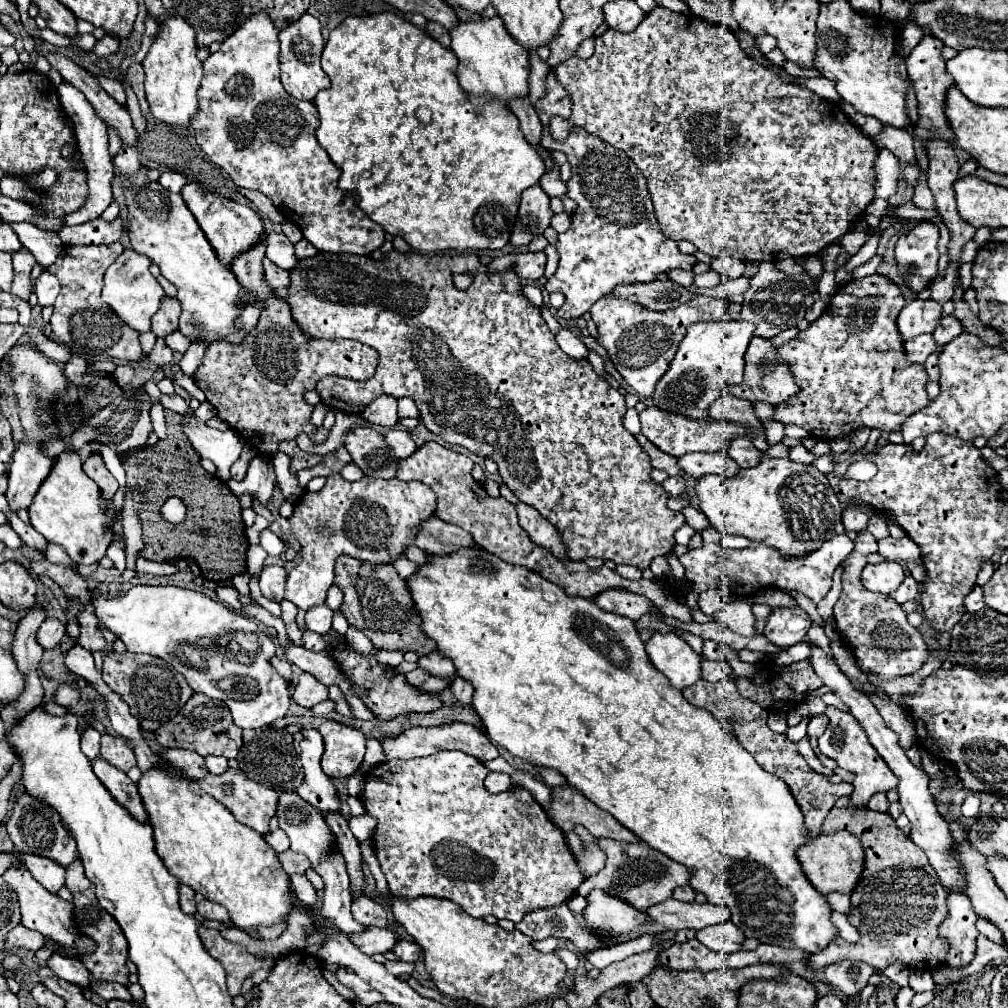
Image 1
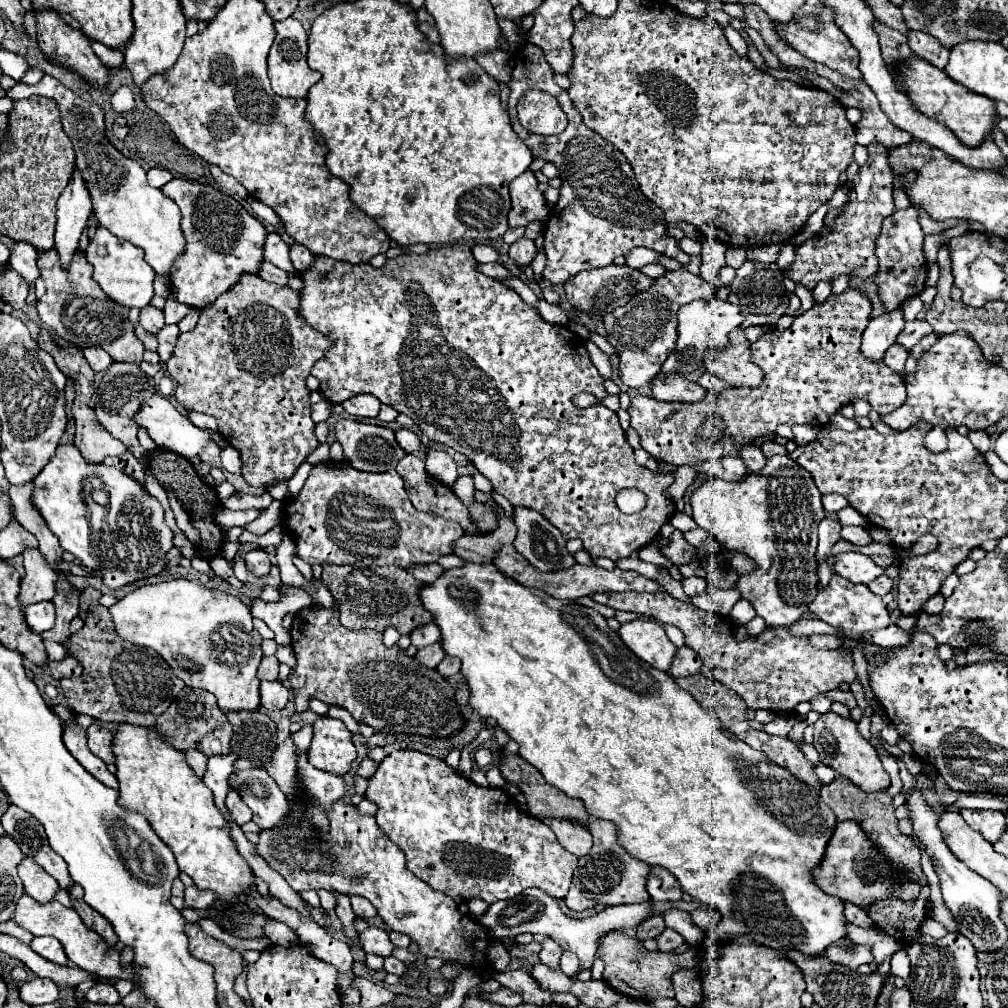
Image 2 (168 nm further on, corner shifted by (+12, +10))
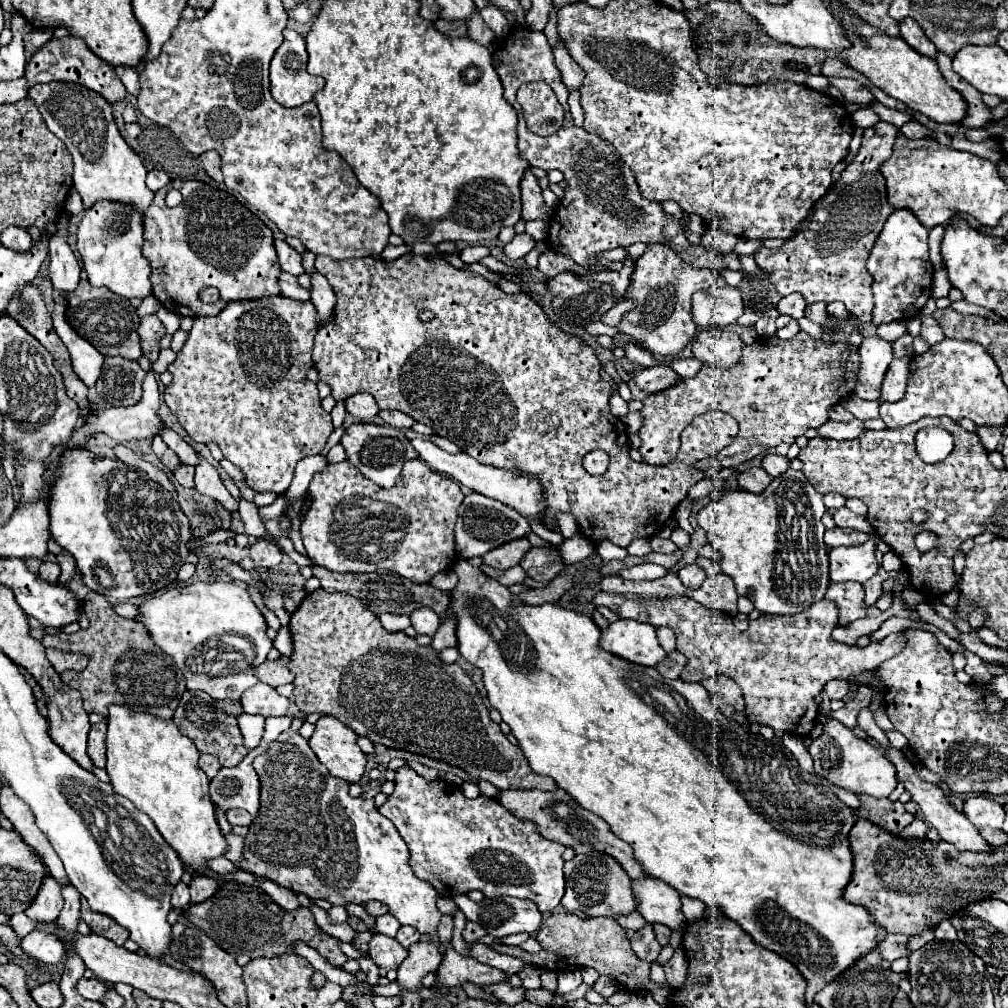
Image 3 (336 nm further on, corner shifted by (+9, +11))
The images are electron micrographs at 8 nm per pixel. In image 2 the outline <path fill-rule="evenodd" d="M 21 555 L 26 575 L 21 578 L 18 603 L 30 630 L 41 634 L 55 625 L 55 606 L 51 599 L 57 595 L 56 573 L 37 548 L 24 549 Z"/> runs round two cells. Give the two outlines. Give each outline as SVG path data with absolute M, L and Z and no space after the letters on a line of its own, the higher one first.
M27 548L21 553L24 557L26 575L21 578L18 603L22 612L29 605L51 600L55 595L56 573L47 565L37 548Z
M45 600L25 609L25 621L31 631L38 634L52 629L55 625L56 613L54 602Z

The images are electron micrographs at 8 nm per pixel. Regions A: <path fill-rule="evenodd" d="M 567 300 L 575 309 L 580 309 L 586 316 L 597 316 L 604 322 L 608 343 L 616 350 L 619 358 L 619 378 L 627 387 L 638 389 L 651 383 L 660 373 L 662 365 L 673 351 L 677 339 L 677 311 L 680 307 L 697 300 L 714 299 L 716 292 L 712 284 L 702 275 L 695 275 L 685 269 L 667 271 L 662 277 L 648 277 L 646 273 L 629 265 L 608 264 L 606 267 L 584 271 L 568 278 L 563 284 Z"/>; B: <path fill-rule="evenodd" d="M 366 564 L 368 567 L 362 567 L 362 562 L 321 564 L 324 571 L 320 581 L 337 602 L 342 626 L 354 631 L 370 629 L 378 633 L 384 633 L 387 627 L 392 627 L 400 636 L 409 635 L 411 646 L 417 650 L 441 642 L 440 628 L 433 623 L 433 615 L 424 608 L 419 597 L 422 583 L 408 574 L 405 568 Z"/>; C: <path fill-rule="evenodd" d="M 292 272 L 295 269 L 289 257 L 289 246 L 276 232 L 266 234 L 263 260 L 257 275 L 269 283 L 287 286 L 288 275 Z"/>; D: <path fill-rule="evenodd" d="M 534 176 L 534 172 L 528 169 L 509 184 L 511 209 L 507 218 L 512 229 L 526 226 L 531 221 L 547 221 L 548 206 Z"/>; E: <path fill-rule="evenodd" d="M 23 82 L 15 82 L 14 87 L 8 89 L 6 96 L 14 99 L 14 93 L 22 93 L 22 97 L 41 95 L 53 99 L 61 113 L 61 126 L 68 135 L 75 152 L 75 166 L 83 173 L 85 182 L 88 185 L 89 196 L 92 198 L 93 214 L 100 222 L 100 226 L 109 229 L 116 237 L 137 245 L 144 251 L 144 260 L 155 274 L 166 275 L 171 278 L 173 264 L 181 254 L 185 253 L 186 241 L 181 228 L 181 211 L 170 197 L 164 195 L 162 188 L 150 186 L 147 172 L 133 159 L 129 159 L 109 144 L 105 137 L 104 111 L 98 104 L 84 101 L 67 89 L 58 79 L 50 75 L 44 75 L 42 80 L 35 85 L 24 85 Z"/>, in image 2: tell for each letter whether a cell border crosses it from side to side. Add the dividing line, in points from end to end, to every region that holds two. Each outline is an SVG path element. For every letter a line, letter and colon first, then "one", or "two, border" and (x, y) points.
A: two, border (656, 279), (645, 291), (637, 293), (626, 304), (618, 305), (600, 317)
B: two, border (432, 622), (421, 624), (410, 633), (410, 636)
C: two, border (263, 260), (283, 269), (288, 274)
D: one
E: one

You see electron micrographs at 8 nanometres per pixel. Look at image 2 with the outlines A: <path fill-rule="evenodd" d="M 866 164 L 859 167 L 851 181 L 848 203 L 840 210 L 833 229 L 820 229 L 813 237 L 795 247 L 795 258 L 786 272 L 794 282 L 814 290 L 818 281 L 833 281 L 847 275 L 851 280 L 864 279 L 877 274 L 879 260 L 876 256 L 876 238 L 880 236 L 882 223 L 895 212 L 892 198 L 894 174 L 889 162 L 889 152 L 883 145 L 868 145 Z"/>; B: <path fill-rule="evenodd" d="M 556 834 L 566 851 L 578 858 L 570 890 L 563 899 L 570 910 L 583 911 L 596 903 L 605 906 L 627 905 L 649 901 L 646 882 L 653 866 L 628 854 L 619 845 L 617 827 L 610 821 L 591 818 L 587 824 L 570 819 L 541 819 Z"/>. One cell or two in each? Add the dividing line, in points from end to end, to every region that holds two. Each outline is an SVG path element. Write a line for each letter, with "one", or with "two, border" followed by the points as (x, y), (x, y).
A: one
B: two, border (587, 824), (586, 826), (592, 838), (592, 845), (589, 851), (579, 858)

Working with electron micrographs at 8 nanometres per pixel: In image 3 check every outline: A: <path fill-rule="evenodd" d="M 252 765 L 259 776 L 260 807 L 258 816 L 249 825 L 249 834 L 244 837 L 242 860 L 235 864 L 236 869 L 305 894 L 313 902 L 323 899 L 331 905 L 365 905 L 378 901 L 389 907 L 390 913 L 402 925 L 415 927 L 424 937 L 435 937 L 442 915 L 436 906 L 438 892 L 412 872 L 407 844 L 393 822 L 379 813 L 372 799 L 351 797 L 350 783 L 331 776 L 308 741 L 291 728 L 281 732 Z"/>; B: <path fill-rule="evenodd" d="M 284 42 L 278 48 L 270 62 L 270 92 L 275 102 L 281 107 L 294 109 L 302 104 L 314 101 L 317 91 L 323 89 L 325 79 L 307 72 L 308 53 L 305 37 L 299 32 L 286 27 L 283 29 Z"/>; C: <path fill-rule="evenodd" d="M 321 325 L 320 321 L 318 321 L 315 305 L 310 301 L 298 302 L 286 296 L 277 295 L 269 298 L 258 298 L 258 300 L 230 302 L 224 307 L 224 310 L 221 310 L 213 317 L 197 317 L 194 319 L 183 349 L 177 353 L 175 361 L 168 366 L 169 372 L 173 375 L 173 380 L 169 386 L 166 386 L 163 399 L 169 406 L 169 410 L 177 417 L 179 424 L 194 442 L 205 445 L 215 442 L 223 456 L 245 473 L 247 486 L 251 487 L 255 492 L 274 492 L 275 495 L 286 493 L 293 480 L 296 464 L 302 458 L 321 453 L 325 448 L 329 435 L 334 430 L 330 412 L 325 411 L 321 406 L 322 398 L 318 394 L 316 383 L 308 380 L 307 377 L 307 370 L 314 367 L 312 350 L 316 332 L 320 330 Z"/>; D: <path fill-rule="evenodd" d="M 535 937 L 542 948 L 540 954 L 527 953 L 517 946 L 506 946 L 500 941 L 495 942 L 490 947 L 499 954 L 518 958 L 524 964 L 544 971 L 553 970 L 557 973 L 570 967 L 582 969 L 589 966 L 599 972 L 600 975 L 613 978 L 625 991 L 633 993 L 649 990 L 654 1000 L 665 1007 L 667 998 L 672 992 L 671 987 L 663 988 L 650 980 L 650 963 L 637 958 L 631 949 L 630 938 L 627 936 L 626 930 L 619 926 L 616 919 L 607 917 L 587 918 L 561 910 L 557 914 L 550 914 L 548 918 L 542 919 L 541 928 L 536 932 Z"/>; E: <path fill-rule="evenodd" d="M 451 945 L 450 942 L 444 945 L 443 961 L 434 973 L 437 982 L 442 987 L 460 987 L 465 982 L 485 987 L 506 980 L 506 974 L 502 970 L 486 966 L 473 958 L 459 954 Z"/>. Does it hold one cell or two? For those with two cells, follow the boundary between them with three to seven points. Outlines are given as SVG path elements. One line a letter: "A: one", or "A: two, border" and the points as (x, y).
A: one
B: one
C: one
D: one
E: one

